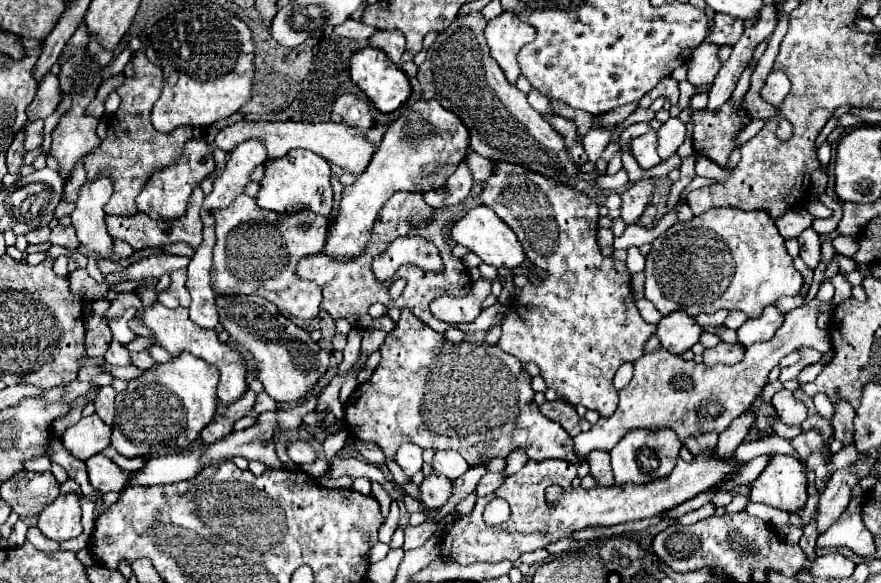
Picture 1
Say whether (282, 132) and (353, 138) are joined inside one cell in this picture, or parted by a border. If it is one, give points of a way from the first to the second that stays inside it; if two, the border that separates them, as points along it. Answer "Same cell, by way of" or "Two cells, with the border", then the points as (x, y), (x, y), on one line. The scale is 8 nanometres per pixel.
Same cell, by way of (319, 143)

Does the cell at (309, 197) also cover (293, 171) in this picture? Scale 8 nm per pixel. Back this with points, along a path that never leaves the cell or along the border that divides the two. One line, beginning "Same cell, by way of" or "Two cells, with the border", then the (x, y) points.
Same cell, by way of (308, 182)

